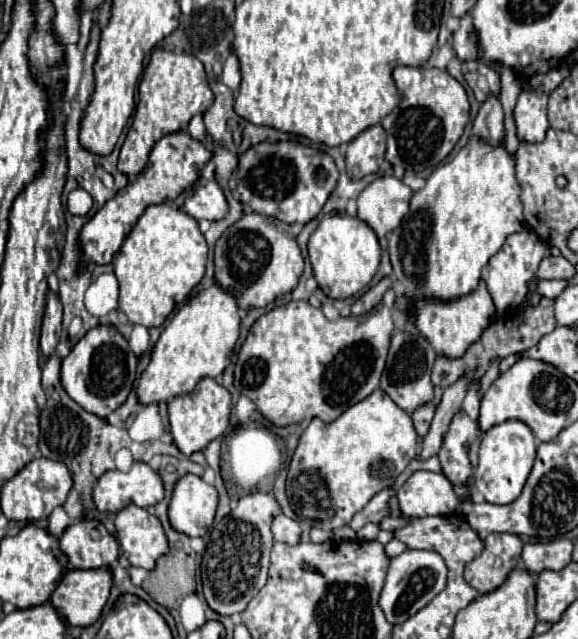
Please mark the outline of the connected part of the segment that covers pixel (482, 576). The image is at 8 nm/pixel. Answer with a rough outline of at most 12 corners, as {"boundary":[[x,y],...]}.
{"boundary":[[513,533],[485,537],[483,553],[465,565],[465,581],[495,591],[521,561]]}

